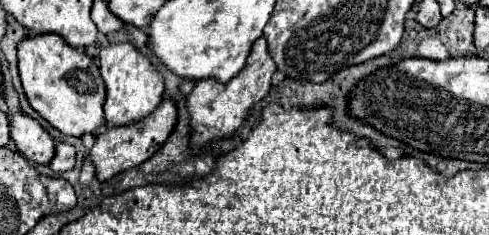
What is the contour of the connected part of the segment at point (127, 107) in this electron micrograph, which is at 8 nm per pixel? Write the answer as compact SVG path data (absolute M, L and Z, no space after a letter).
M114 44L100 50L100 74L106 84L104 114L108 128L140 122L142 118L150 116L162 100L164 92L162 76L132 44Z

